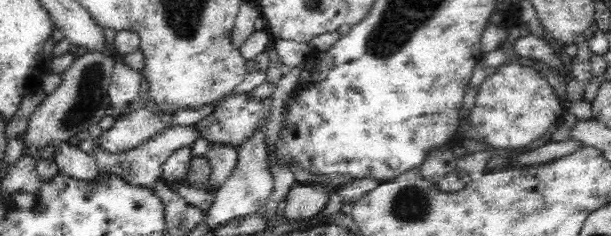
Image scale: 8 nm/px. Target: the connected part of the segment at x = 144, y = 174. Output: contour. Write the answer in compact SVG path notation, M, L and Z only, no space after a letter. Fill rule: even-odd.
M192 125L173 126L171 129L165 129L163 133L155 135L155 137L151 137L151 139L147 140L141 146L119 154L103 152L103 150L99 148L97 132L94 132L92 137L96 141L93 154L95 154L95 161L101 170L109 173L115 172L117 175L123 176L123 178L128 180L131 184L139 184L141 186L155 188L157 179L161 178L160 173L165 160L183 145L191 145L197 141L197 139L199 139L199 130L197 130L197 127L193 127Z

